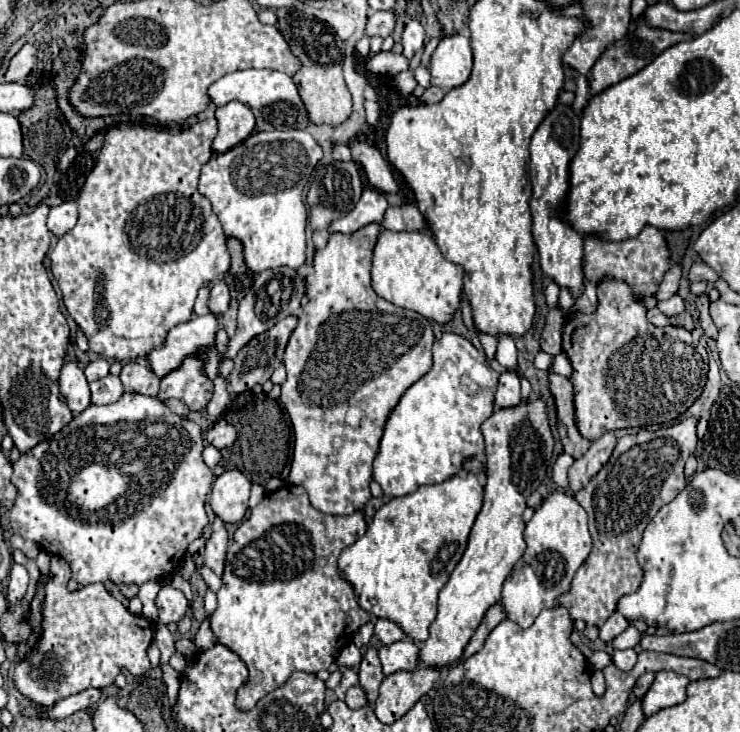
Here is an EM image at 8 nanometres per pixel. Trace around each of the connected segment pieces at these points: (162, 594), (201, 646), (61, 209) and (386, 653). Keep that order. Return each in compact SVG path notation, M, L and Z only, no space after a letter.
M161 587L155 603L159 607L159 623L165 625L181 621L189 609L187 597L173 587Z
M207 619L201 623L201 627L199 627L197 635L195 635L195 645L197 645L199 653L207 651L207 649L211 649L215 645L215 637L213 637L213 633L209 629L209 621Z
M65 201L57 207L51 207L49 211L49 219L47 219L47 227L53 235L61 237L67 231L71 231L77 223L77 203L75 201Z
M397 641L393 645L383 645L379 649L383 673L393 675L397 671L415 671L419 665L417 651L419 647L413 641Z

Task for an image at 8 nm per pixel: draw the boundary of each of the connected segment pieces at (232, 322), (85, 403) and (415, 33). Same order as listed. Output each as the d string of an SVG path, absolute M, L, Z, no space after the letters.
M232 298L228 311L225 314L217 317L218 322L223 324L224 329L229 337L233 337L237 329L237 312L238 301Z
M67 361L63 365L59 383L61 383L61 393L63 393L69 409L73 411L73 415L81 413L83 409L87 409L91 405L89 385L87 385L83 369L77 365L77 361Z
M407 21L405 31L403 31L403 53L405 57L413 57L419 49L423 49L423 41L425 41L425 29L419 21Z

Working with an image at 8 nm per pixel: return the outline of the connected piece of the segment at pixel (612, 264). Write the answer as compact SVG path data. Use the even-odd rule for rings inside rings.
M647 225L637 237L625 241L605 241L599 235L585 237L585 275L595 285L601 281L601 277L611 275L633 285L633 291L639 297L655 295L669 267L671 267L671 259L663 233L651 225Z

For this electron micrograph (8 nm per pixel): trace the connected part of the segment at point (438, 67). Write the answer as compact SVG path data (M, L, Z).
M461 33L443 37L431 57L431 85L451 91L467 83L473 67L473 55L469 39Z

